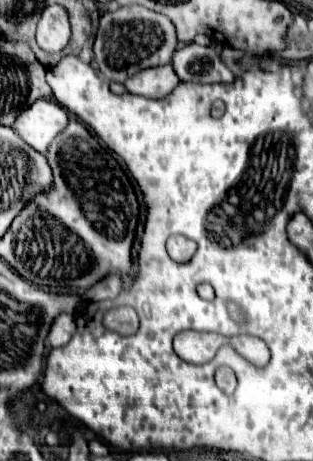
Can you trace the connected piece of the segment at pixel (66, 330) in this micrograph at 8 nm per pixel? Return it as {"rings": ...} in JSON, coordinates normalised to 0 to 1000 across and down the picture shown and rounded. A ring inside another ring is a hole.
{"rings":[[[192,679],[192,683],[173,692],[166,709],[160,709],[153,740],[160,740],[166,753],[198,753],[198,748],[211,748],[211,744],[230,735],[236,718],[243,718],[236,688],[230,688],[224,679]]]}

